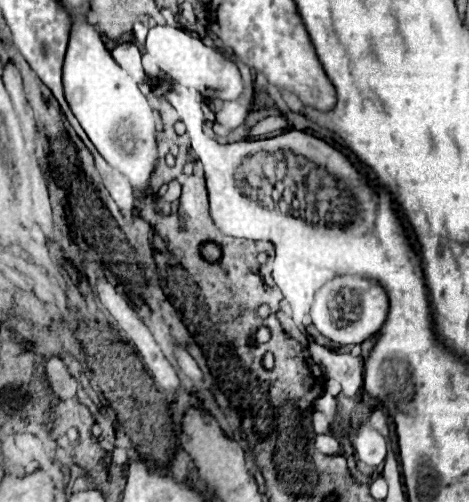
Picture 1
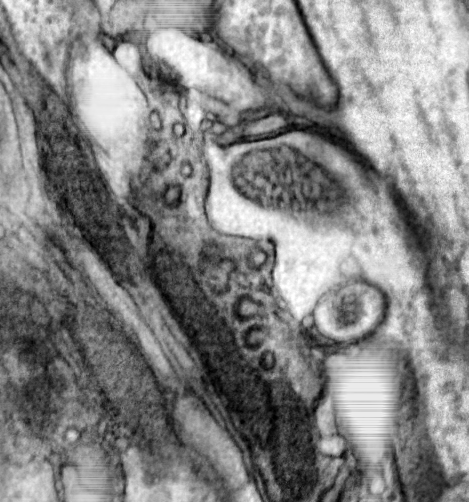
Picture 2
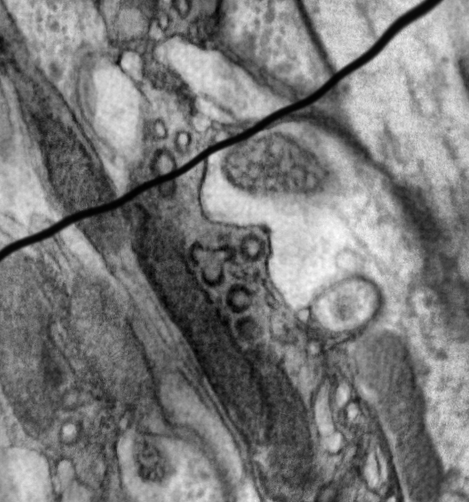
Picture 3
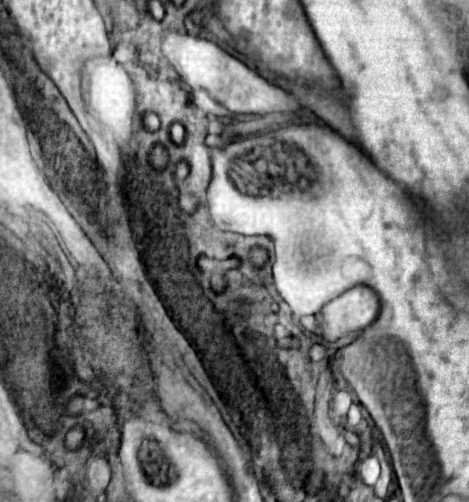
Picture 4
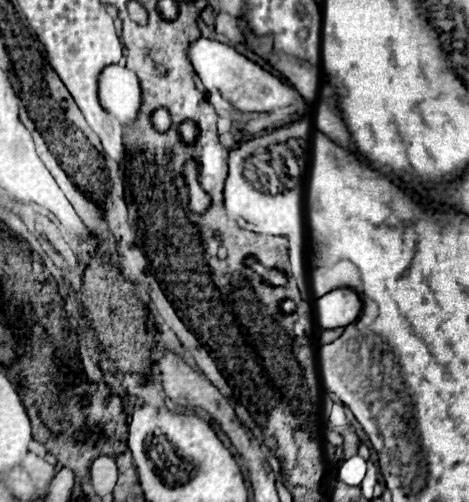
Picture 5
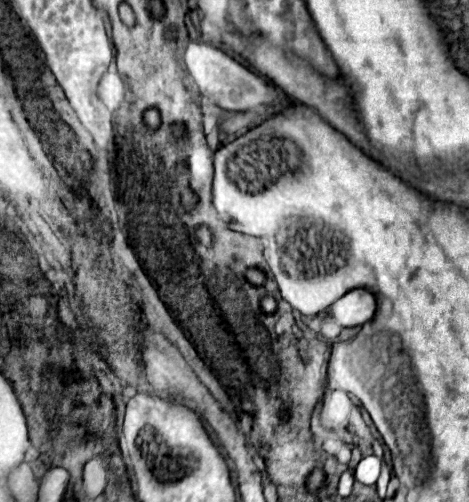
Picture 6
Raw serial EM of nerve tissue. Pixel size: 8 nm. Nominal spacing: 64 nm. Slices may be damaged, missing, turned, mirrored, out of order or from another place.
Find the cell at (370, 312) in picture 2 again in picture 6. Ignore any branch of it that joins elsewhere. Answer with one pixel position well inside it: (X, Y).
(358, 307)

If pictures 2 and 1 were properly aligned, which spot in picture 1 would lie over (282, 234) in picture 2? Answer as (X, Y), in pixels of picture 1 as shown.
(282, 234)

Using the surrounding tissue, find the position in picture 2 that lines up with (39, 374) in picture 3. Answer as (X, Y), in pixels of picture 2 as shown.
(44, 381)

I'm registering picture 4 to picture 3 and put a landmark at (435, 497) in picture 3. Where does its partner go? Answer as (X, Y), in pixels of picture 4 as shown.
(438, 501)

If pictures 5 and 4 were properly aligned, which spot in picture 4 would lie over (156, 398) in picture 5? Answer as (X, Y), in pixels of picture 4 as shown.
(147, 398)

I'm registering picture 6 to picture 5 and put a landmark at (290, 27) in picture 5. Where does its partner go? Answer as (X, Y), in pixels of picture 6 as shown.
(277, 27)

